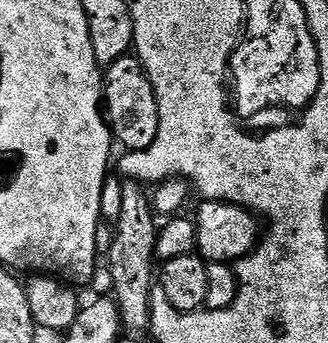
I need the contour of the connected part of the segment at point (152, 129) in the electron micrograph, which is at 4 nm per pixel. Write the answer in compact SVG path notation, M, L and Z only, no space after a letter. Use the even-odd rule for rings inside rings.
M127 56L116 60L116 64L104 70L104 117L113 135L113 141L123 151L147 150L156 140L160 128L160 112L152 80L137 56Z

